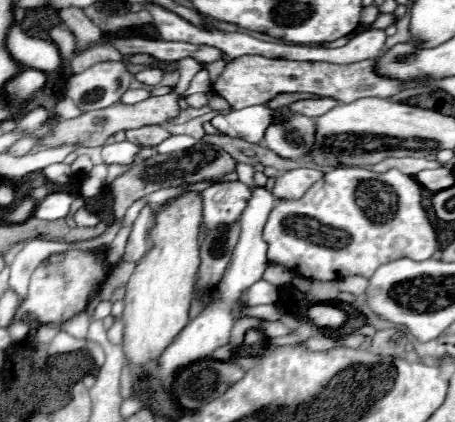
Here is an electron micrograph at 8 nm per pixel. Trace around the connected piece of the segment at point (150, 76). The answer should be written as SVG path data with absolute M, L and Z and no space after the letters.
M146 67L140 73L136 73L134 77L136 77L136 81L140 81L146 87L154 87L160 83L160 69L158 67Z

